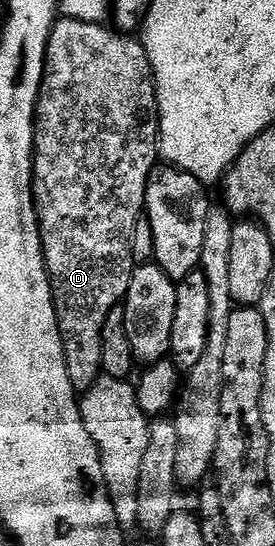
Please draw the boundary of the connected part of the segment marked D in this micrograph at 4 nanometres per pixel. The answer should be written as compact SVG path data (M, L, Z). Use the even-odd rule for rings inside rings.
M61 16L55 25L51 28L51 36L47 40L47 56L45 57L45 75L41 81L41 91L37 97L37 119L33 125L33 203L37 209L37 223L41 229L41 247L43 248L43 256L45 257L45 267L49 273L49 283L53 289L53 303L57 309L57 323L59 324L59 332L61 339L65 345L65 359L67 360L67 376L71 376L71 384L74 390L84 392L89 390L95 384L95 380L102 377L103 371L101 361L103 360L103 348L101 347L101 337L103 336L103 324L107 320L107 316L111 312L111 308L122 305L127 288L133 279L133 268L135 259L133 259L133 237L137 234L137 221L142 221L143 211L145 209L145 193L147 192L147 184L149 177L153 171L153 167L159 162L159 139L161 137L161 117L159 116L159 104L157 103L157 89L155 88L155 80L153 79L153 69L151 68L151 60L145 51L144 41L137 42L125 32L118 32L116 29L110 28L108 25L100 22L84 22L83 20L71 20L70 18Z

